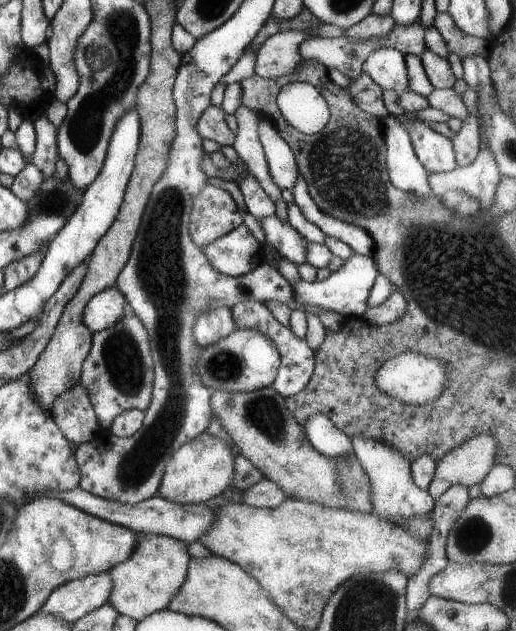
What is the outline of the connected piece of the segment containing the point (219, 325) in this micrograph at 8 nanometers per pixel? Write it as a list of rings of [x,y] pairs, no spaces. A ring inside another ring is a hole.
[[[215,306],[206,312],[200,312],[192,322],[192,336],[200,348],[212,346],[214,342],[234,332],[234,329],[232,312],[226,306]]]

